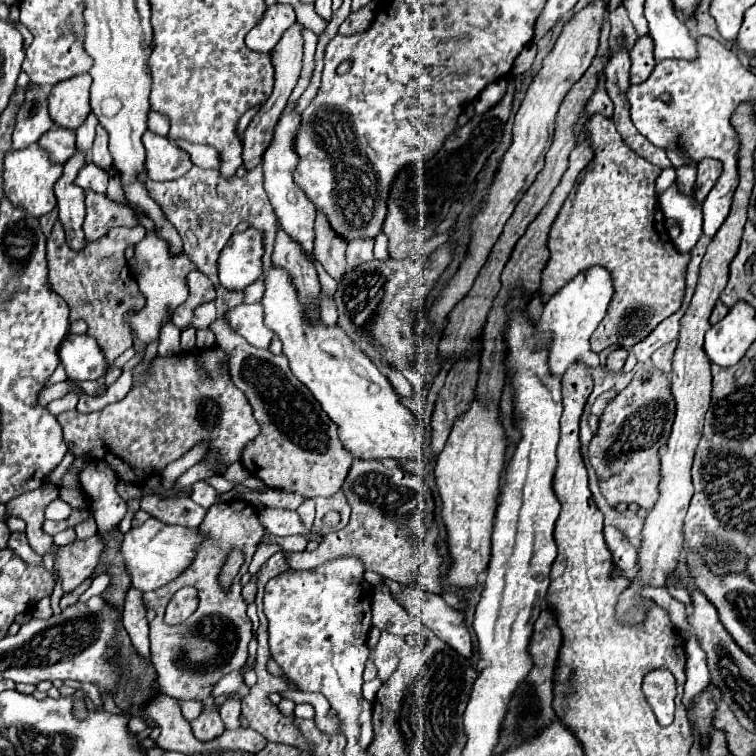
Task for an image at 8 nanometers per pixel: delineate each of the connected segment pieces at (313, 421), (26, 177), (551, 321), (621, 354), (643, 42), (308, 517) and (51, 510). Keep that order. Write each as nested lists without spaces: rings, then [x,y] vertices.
[[[218,318],[210,326],[210,330],[216,334],[218,346],[228,356],[230,378],[232,378],[234,386],[238,386],[246,394],[246,398],[254,410],[254,418],[260,424],[260,434],[252,442],[248,442],[242,450],[242,466],[248,470],[248,474],[258,476],[270,488],[280,488],[286,492],[316,494],[316,496],[336,494],[338,488],[342,486],[342,480],[344,480],[350,464],[352,464],[352,454],[342,446],[340,436],[338,436],[338,426],[330,420],[330,416],[326,416],[322,412],[320,404],[302,386],[302,382],[296,380],[296,376],[292,374],[292,370],[288,366],[286,356],[284,354],[274,356],[272,352],[258,350],[258,348],[246,344],[246,340],[242,340],[242,336],[238,336],[222,318]]]
[[[32,144],[30,148],[22,150],[12,150],[4,158],[4,196],[20,210],[26,214],[40,218],[46,212],[50,212],[56,206],[56,196],[54,196],[54,182],[62,176],[62,164],[52,164],[48,156],[38,148],[38,144]]]
[[[592,266],[584,272],[578,272],[554,296],[548,298],[548,302],[544,304],[544,312],[538,320],[538,328],[546,328],[554,332],[554,344],[548,360],[550,370],[554,374],[562,376],[576,362],[584,362],[588,366],[596,366],[600,362],[598,354],[590,350],[588,338],[606,316],[612,296],[614,296],[614,280],[610,272],[604,266]]]
[[[618,349],[608,355],[606,358],[606,368],[610,368],[610,370],[618,370],[618,368],[622,368],[624,366],[624,362],[628,357],[628,350]]]
[[[646,34],[640,36],[634,44],[634,48],[630,50],[630,58],[632,58],[632,68],[630,68],[630,82],[638,84],[642,80],[646,80],[650,76],[650,72],[654,70],[656,62],[654,62],[654,40]]]
[[[308,498],[303,504],[298,507],[297,512],[301,517],[302,522],[307,529],[312,527],[315,518],[315,502],[313,499]]]
[[[56,498],[56,500],[52,500],[48,506],[46,506],[46,510],[44,510],[44,516],[48,518],[48,520],[66,520],[66,516],[70,516],[70,504],[66,504],[64,500],[60,500],[60,498]]]

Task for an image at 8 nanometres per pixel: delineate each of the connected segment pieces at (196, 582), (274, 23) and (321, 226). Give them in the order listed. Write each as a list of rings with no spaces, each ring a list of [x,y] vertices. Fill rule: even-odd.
[[[222,502],[208,508],[202,524],[198,526],[204,540],[198,546],[196,558],[192,564],[172,582],[164,584],[162,588],[156,588],[152,592],[144,592],[142,600],[148,612],[154,612],[154,620],[150,622],[150,652],[152,662],[158,672],[158,684],[162,692],[168,696],[176,696],[178,700],[200,700],[204,702],[204,712],[198,716],[198,720],[192,720],[192,732],[198,740],[214,740],[218,738],[226,728],[214,710],[214,698],[210,696],[214,684],[228,672],[238,670],[248,660],[248,642],[252,640],[252,622],[246,614],[246,602],[240,594],[240,578],[234,578],[228,592],[220,586],[220,572],[226,564],[226,558],[232,550],[242,550],[244,564],[240,568],[240,574],[248,570],[248,564],[252,560],[252,554],[256,552],[256,546],[262,542],[262,536],[266,534],[266,528],[258,520],[258,510],[244,502]],[[184,586],[194,586],[200,596],[198,610],[186,620],[186,624],[180,624],[178,628],[170,628],[164,624],[164,610],[170,602],[170,598]]]
[[[290,4],[268,6],[260,22],[246,34],[246,46],[256,52],[270,52],[294,22],[296,12]]]
[[[324,212],[316,214],[316,240],[314,240],[314,254],[318,258],[318,262],[322,262],[324,270],[338,280],[338,276],[342,276],[342,272],[346,272],[346,260],[344,260],[344,250],[346,250],[346,240],[342,236],[338,236],[334,232],[334,228],[330,228],[328,218],[324,216]]]

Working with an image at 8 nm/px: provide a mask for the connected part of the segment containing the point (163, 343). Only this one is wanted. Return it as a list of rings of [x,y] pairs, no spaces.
[[[164,324],[162,338],[158,342],[158,356],[174,356],[180,352],[180,330],[174,324]]]

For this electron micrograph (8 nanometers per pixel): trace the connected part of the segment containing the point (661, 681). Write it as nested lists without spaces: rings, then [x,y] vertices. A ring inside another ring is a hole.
[[[666,668],[648,672],[642,684],[642,690],[646,694],[650,708],[654,710],[654,716],[658,718],[658,724],[660,726],[672,724],[674,698],[676,698],[676,682],[674,682],[672,672]]]

